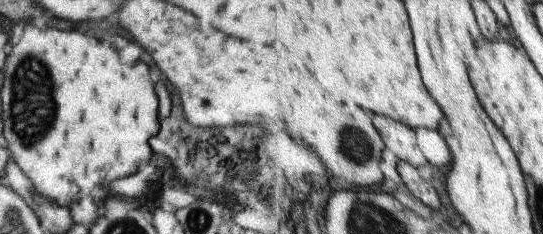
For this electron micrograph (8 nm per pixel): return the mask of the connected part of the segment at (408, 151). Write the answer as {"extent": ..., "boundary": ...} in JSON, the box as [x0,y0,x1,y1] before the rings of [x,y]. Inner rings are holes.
{"extent":[375,115,429,167],"boundary":[[[375,115],[375,123],[384,136],[387,148],[397,153],[401,160],[408,161],[415,167],[429,163],[425,151],[419,145],[416,129],[385,115]]]}

